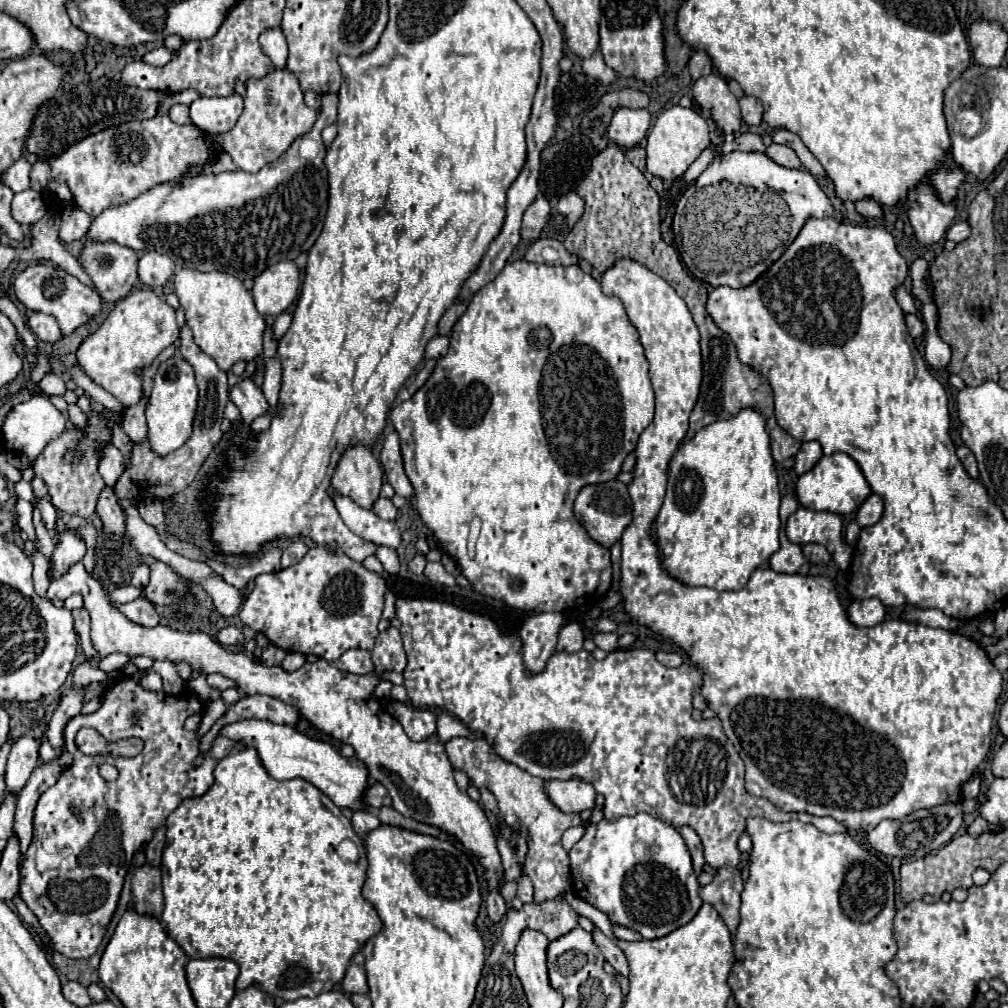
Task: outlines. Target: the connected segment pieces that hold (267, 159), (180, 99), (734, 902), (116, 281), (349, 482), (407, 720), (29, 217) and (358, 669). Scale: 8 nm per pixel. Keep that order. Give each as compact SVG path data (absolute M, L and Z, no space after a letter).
M272 69L264 79L248 79L244 95L244 113L234 129L222 135L210 135L212 149L230 153L234 163L248 173L260 171L264 165L276 161L296 137L308 133L316 121L316 111L304 103L300 81L288 69Z
M188 89L180 93L168 95L166 99L161 103L159 111L168 111L172 105L176 103L183 103L190 105L194 100L200 97L197 91Z
M722 867L714 875L714 879L700 889L702 901L710 903L724 923L728 925L730 933L736 933L736 927L740 923L740 893L742 893L742 877L738 869L732 867Z
M84 241L80 261L92 277L100 297L110 303L124 299L138 279L136 251L118 243Z
M362 443L348 447L332 475L332 487L354 499L360 507L370 509L380 495L380 485L382 469L378 467L378 459L372 455L370 447Z
M392 701L392 707L394 707L394 717L400 721L404 733L412 741L424 741L436 733L436 721L438 721L436 713L428 709L414 709L398 701Z
M26 189L22 193L16 193L12 199L12 217L22 225L32 225L40 221L46 211L46 197L40 191Z
M348 649L338 661L334 661L334 667L340 671L356 673L356 675L366 675L369 667L374 667L371 651L368 649Z

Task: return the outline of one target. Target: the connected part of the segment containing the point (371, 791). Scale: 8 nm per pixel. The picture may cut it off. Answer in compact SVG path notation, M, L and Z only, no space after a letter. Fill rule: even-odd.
M374 783L372 787L368 787L364 799L366 799L372 813L378 813L382 807L392 807L392 797L388 795L386 787L380 783Z

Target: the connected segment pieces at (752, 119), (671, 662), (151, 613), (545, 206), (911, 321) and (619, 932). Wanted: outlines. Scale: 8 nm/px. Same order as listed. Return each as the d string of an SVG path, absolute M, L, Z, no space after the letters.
M742 97L740 99L740 107L742 107L742 119L748 123L748 125L760 125L762 121L762 115L764 115L764 107L760 103L760 99L756 97Z
M658 651L655 653L656 659L669 668L679 667L683 663L683 658L675 652Z
M138 597L130 603L124 603L118 607L122 615L126 615L130 621L144 625L144 627L156 627L160 623L160 615L156 611L156 607L146 599L146 597Z
M538 195L536 201L526 209L522 219L522 239L524 241L536 241L546 225L546 217L550 215L550 203L544 195Z
M916 314L906 315L906 325L908 332L915 339L924 335L924 324Z
M614 923L612 927L614 927L614 935L616 935L618 939L624 939L624 941L638 941L638 939L642 939L638 931L632 931L632 929L628 929L628 927L620 927L620 925L616 925L616 923Z

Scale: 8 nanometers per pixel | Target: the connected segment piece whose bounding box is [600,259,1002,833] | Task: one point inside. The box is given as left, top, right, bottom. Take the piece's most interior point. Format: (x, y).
(861, 724)

